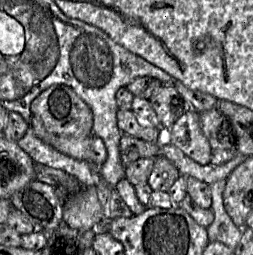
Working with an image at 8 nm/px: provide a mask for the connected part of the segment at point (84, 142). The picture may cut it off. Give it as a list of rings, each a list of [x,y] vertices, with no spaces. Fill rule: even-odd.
[[[32,116],[31,125],[35,135],[46,144],[65,155],[91,163],[92,135],[74,138],[52,134],[37,116]]]

